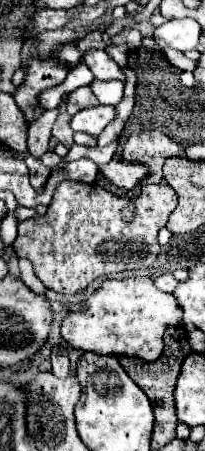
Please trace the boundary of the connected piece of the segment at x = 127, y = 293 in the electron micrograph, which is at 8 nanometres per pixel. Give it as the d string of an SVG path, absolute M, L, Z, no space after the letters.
M132 277L132 279L106 279L100 289L96 289L88 299L80 301L80 313L68 313L62 323L62 337L74 349L92 351L98 355L128 355L142 361L154 361L164 351L164 331L168 325L182 323L182 309L170 293L160 291L150 277Z

